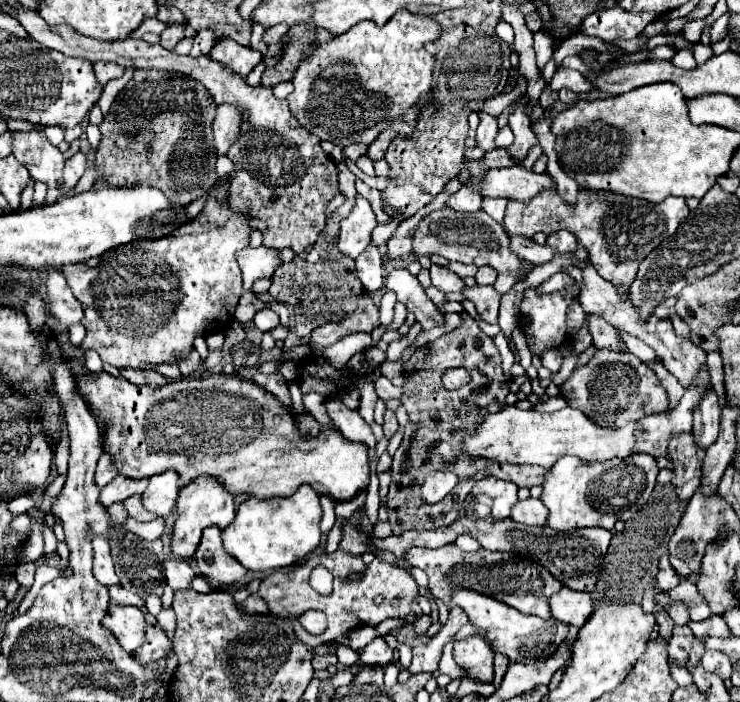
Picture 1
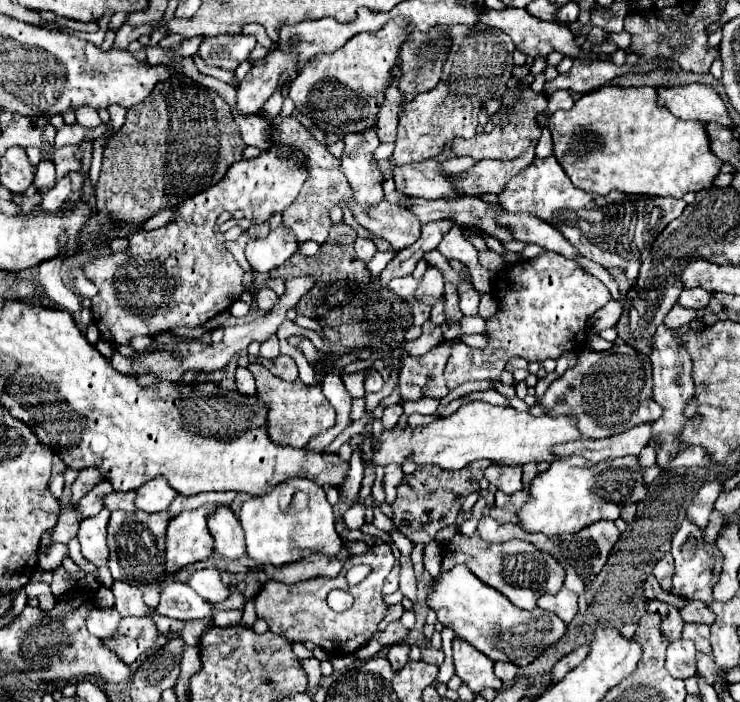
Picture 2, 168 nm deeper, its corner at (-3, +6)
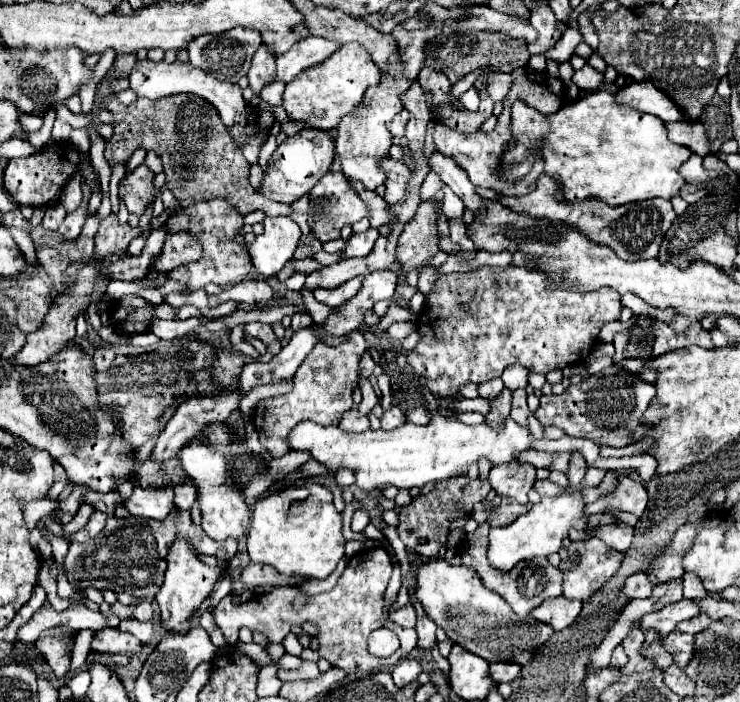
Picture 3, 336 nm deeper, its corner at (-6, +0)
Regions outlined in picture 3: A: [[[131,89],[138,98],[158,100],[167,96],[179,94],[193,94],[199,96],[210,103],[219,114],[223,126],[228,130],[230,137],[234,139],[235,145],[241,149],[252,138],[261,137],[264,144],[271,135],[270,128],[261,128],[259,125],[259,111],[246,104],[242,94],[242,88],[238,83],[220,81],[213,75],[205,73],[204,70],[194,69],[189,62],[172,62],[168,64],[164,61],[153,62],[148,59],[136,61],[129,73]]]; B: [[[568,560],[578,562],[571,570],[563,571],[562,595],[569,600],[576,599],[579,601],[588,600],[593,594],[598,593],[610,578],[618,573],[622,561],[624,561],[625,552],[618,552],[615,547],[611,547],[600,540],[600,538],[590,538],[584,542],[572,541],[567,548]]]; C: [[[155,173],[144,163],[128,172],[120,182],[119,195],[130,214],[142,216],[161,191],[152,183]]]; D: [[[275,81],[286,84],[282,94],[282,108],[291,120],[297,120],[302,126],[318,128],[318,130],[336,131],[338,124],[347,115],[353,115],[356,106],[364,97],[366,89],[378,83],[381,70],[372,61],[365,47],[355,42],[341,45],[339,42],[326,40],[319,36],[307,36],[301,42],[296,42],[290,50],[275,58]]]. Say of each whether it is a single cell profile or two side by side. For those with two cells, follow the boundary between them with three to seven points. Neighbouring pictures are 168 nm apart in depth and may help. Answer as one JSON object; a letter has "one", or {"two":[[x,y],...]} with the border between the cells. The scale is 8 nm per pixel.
{"A":"one","B":"one","C":"one","D":{"two":[[341,45],[324,61],[304,69],[286,84]]}}

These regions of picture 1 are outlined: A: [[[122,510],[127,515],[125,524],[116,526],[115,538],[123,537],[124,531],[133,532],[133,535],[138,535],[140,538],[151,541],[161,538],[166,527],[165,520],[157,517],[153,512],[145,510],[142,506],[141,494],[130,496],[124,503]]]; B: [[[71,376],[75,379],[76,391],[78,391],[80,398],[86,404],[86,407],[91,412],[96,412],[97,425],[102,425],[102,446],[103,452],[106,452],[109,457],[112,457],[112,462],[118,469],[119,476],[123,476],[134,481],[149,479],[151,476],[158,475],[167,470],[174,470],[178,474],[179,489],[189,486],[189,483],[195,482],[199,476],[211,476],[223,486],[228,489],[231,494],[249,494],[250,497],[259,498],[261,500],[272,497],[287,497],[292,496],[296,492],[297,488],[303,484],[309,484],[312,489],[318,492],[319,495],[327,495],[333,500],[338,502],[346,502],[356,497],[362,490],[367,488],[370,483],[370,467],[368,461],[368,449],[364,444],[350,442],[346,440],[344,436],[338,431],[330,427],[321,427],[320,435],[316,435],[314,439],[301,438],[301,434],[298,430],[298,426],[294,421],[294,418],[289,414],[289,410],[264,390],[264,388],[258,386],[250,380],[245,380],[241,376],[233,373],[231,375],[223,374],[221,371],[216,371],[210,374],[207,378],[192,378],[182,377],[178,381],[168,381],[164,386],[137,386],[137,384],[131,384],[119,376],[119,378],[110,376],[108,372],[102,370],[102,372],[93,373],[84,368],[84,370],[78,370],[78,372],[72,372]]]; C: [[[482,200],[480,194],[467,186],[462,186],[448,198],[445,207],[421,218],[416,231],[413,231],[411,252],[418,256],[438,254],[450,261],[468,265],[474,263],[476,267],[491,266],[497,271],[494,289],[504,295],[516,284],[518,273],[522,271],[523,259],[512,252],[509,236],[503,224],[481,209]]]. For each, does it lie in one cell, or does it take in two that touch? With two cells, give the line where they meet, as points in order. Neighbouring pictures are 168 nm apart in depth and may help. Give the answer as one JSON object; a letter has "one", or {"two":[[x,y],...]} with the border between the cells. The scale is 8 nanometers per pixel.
{"A":{"two":[[127,517],[133,517],[140,522],[146,522],[157,517]]},"B":"one","C":{"two":[[444,207],[469,212],[481,209]]}}

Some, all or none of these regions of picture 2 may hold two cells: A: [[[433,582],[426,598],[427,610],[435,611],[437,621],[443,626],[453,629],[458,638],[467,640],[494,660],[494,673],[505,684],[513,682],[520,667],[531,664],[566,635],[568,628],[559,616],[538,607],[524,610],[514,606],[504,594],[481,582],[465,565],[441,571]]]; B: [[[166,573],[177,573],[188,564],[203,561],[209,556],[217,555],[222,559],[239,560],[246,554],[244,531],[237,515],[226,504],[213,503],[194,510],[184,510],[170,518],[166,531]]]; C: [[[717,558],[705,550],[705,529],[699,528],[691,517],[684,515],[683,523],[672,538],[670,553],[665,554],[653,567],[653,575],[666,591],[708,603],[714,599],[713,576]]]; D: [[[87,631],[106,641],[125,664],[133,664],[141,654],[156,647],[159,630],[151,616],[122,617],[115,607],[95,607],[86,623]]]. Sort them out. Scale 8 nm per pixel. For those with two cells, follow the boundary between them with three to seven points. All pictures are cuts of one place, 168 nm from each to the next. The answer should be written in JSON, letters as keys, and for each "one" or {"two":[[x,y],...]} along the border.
{"A":{"two":[[494,662],[497,660],[509,660],[519,667]]},"B":{"two":[[225,505],[218,507],[206,519],[212,541],[212,553]]},"C":{"two":[[669,553],[673,558],[672,590]]},"D":{"two":[[122,617],[118,624],[117,632],[105,640]]}}

